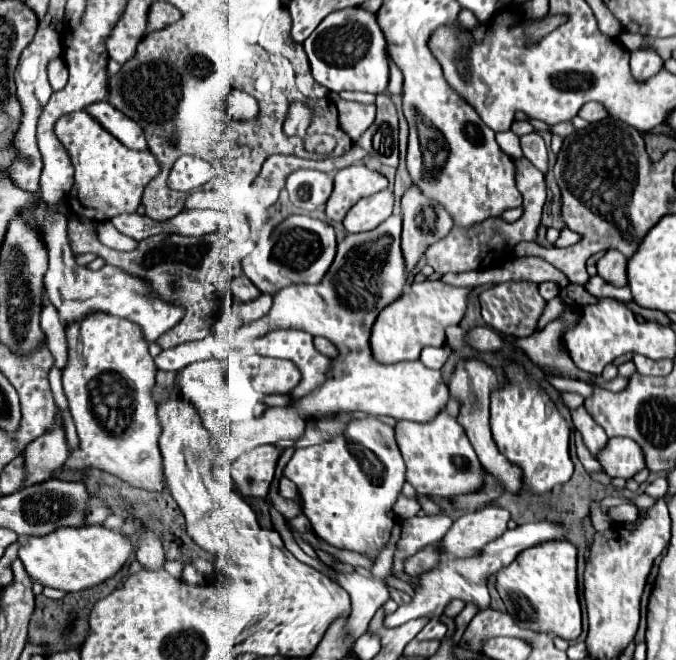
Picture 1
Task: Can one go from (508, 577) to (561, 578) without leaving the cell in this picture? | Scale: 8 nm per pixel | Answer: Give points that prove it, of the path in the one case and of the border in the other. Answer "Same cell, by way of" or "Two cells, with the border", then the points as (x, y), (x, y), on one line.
Same cell, by way of (546, 576)

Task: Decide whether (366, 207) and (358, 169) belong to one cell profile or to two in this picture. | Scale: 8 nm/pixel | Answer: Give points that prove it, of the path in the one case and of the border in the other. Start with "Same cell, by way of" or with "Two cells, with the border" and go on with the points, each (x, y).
Two cells, with the border (340, 225), (343, 223), (347, 212), (361, 198), (378, 194), (386, 189)

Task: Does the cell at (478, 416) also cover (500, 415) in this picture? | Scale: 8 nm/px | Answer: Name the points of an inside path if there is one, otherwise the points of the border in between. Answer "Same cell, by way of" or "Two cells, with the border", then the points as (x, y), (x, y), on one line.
Two cells, with the border (503, 384), (502, 389), (493, 392), (490, 397), (490, 429), (499, 452), (511, 464), (521, 469), (524, 490)

